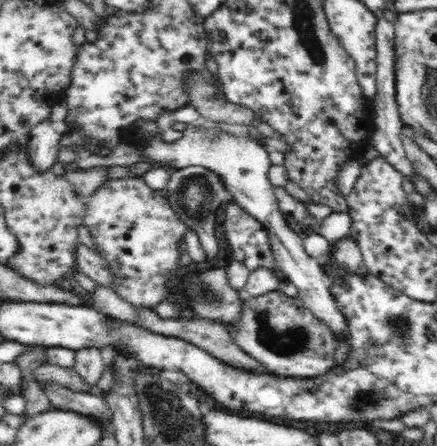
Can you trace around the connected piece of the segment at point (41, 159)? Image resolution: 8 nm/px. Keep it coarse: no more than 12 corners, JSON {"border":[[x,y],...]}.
{"border":[[49,117],[29,133],[29,162],[39,172],[58,161],[62,134]]}

